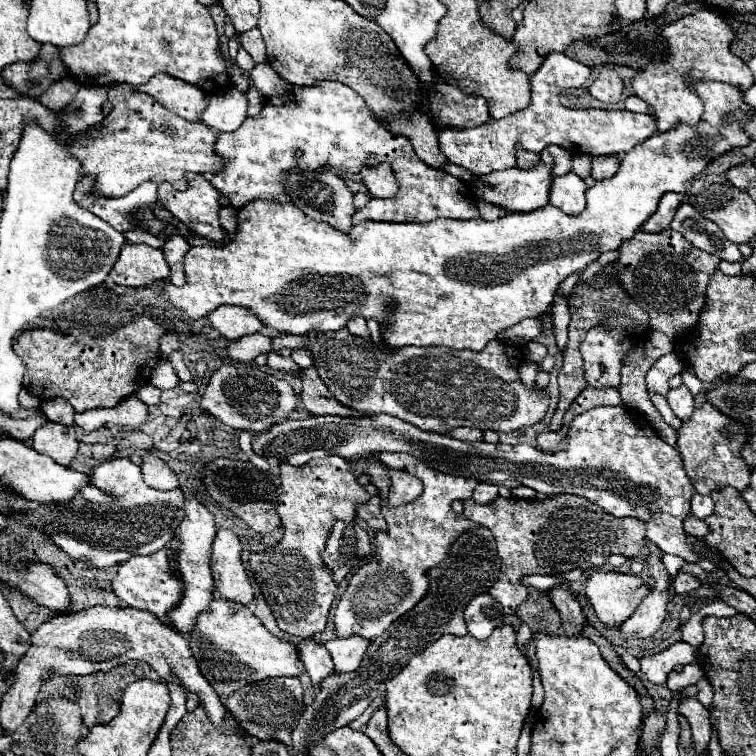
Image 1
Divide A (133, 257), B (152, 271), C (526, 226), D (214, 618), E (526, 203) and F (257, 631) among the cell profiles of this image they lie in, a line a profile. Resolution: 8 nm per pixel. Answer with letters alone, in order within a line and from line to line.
A B
C
D F
E

